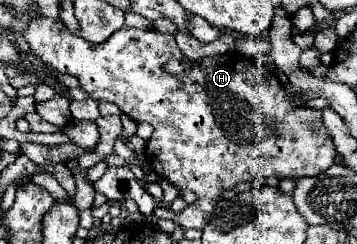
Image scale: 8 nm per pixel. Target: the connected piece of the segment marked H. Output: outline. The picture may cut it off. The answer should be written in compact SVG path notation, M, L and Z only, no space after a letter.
M34 18L34 22L28 24L28 30L26 30L24 38L26 38L26 42L30 44L32 52L38 54L46 64L54 66L54 68L56 68L58 72L62 72L62 74L72 74L72 76L76 76L76 78L80 80L82 88L90 94L90 98L114 102L114 104L116 104L124 114L128 114L134 122L148 122L148 124L154 126L154 136L152 136L152 138L148 140L148 144L146 144L146 160L150 162L152 170L154 170L158 176L170 180L174 186L178 186L178 188L190 188L190 190L196 194L196 202L194 202L192 206L186 206L180 214L174 214L173 212L170 212L168 208L157 207L154 210L154 214L159 218L174 220L174 222L182 224L184 228L204 228L208 216L212 214L216 202L220 200L220 192L222 192L224 188L232 188L236 182L252 182L254 178L268 178L268 176L276 176L276 178L292 178L292 180L294 180L294 178L302 178L302 176L320 174L322 170L326 170L326 166L332 166L332 164L334 164L334 156L336 156L334 142L332 142L328 130L326 130L326 128L322 126L322 122L320 122L320 110L312 110L312 108L296 108L296 106L288 104L286 92L284 92L280 80L276 78L276 72L266 70L266 68L264 68L266 64L258 62L258 60L252 58L252 56L244 56L244 54L240 54L240 52L228 52L228 54L222 54L222 56L200 58L200 60L194 62L190 68L186 68L182 74L170 76L170 74L164 74L164 72L162 72L164 62L170 60L170 58L182 60L184 54L182 54L180 48L176 46L174 36L162 34L162 32L156 32L156 30L126 30L126 28L122 28L122 30L118 30L118 32L114 32L106 42L94 44L94 42L88 42L88 40L84 40L84 38L78 38L78 36L70 34L66 26L54 26L54 22L46 22L44 18Z

